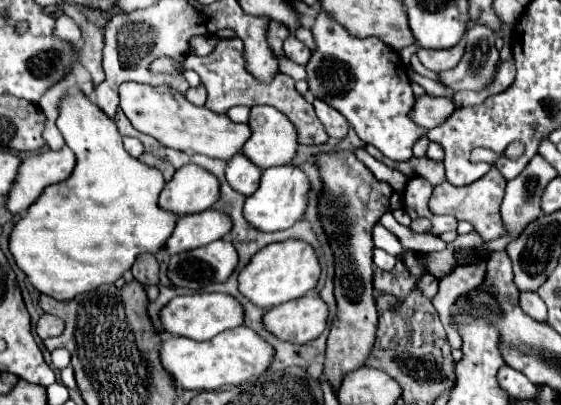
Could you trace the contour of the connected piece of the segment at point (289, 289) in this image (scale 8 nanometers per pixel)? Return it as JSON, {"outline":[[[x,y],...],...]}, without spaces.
{"outline":[[[289,239],[281,243],[267,245],[249,261],[249,265],[239,273],[239,291],[255,305],[271,309],[285,301],[293,301],[307,291],[315,289],[321,275],[321,265],[315,249],[301,239]]]}

